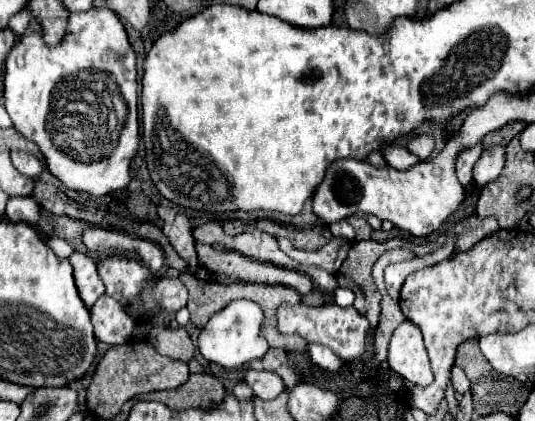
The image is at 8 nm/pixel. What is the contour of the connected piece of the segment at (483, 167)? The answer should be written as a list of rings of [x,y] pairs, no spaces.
[[[493,145],[483,151],[481,159],[475,163],[473,169],[473,179],[479,187],[485,187],[487,183],[495,181],[505,165],[505,147],[503,145]]]

